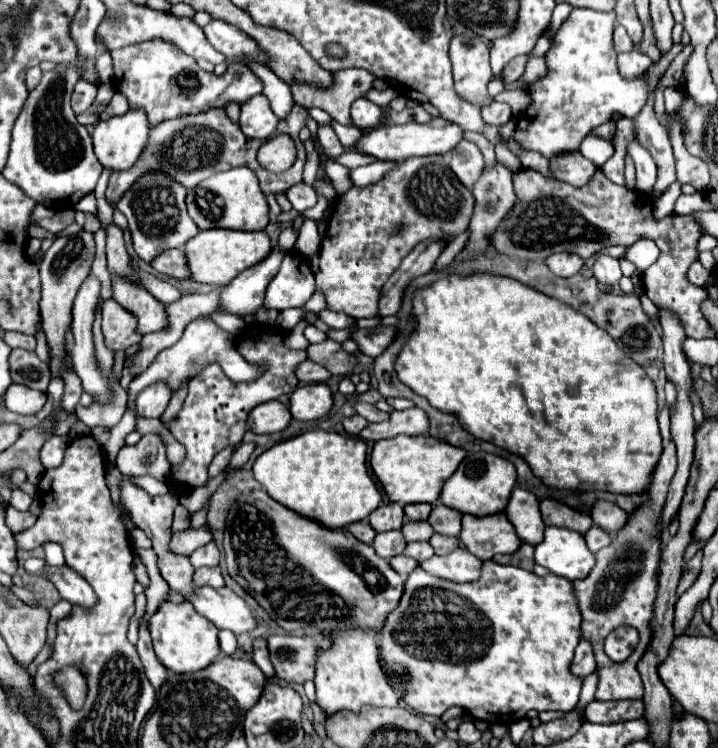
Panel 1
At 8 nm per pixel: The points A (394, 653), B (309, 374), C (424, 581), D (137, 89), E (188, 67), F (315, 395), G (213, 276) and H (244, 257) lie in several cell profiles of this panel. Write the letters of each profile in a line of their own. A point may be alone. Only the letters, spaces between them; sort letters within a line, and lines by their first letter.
A C
B
D E
F
G H

